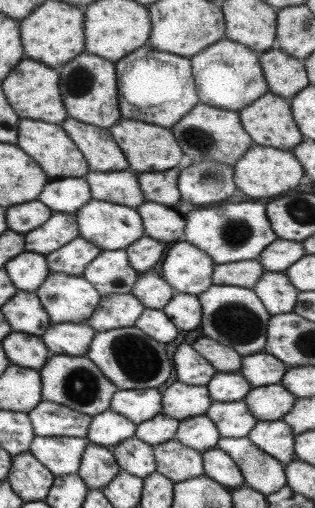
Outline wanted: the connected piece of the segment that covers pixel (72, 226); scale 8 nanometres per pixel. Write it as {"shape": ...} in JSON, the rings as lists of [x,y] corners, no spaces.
{"shape":[[[52,212],[40,228],[24,236],[24,251],[46,256],[78,235],[74,214]]]}

